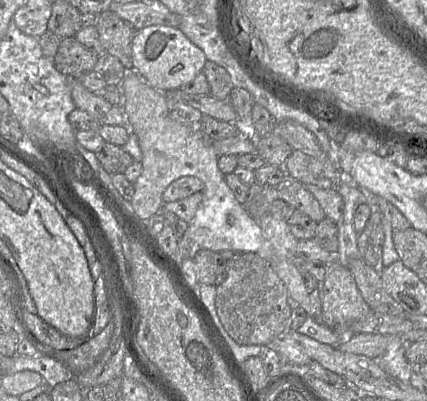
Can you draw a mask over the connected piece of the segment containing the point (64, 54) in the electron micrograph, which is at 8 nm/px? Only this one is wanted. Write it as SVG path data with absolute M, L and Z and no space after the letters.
M75 37L62 38L53 58L56 69L70 79L80 79L94 70L98 55L86 49Z

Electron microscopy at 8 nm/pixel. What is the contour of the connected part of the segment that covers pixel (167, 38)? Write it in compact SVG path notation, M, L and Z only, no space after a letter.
M152 25L136 31L132 40L132 63L136 71L151 87L170 92L193 81L203 71L207 58L179 29Z

